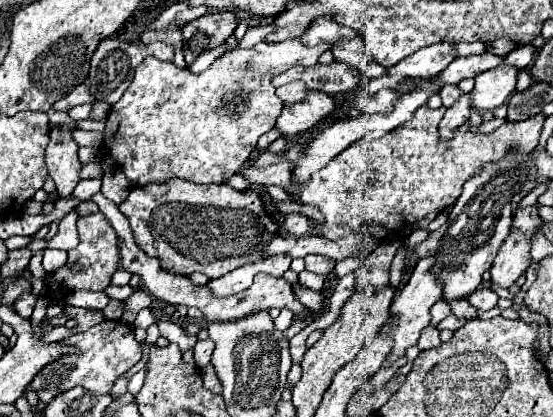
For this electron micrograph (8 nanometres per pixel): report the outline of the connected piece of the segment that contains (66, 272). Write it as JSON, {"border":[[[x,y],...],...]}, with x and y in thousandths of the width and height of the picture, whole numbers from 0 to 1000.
{"border":[[[174,508],[163,518],[145,518],[137,542],[141,542],[145,585],[137,595],[123,600],[119,633],[87,662],[83,705],[80,705],[87,724],[116,729],[123,705],[130,705],[137,695],[163,695],[163,700],[188,695],[199,681],[203,657],[213,647],[213,628],[217,628],[213,571],[210,571],[210,556],[199,542],[199,532],[188,523],[188,513]]]}

